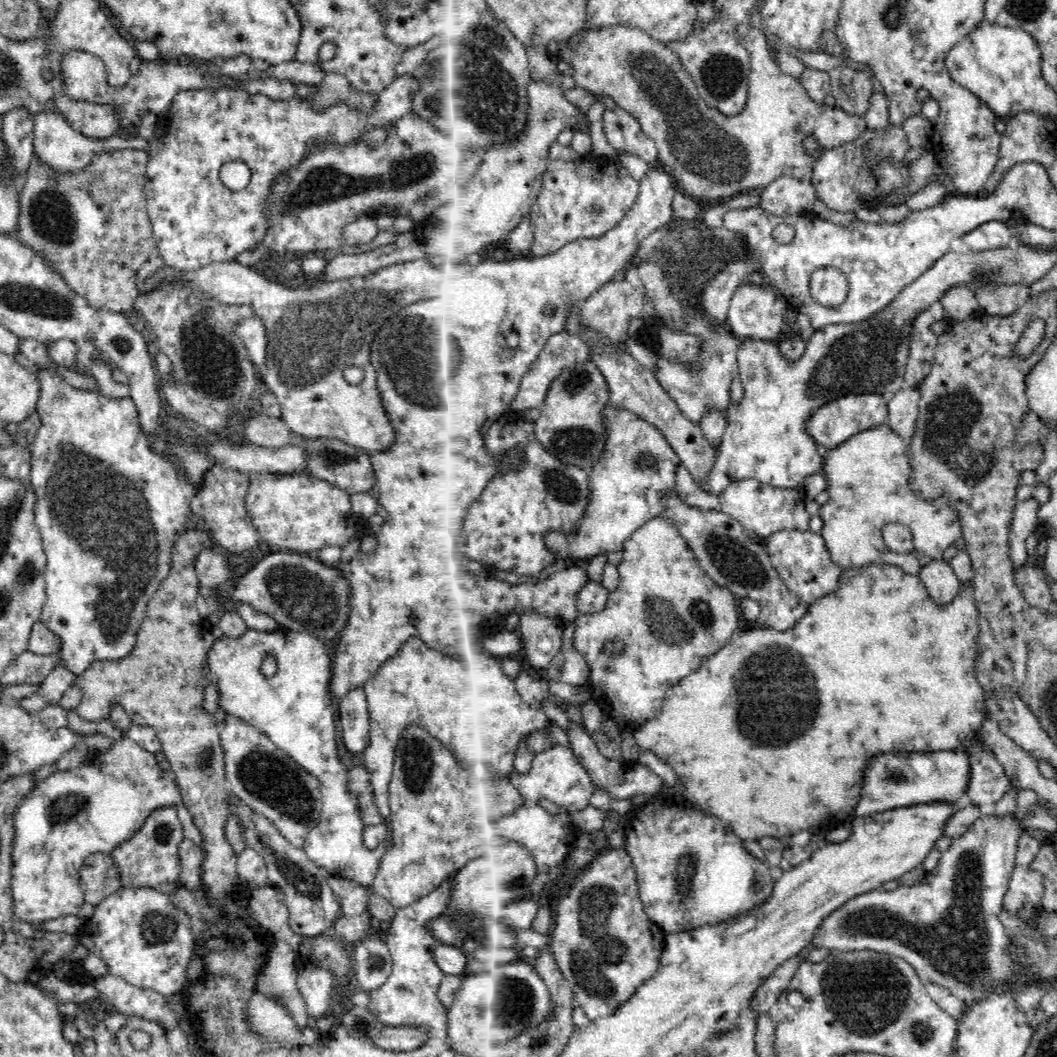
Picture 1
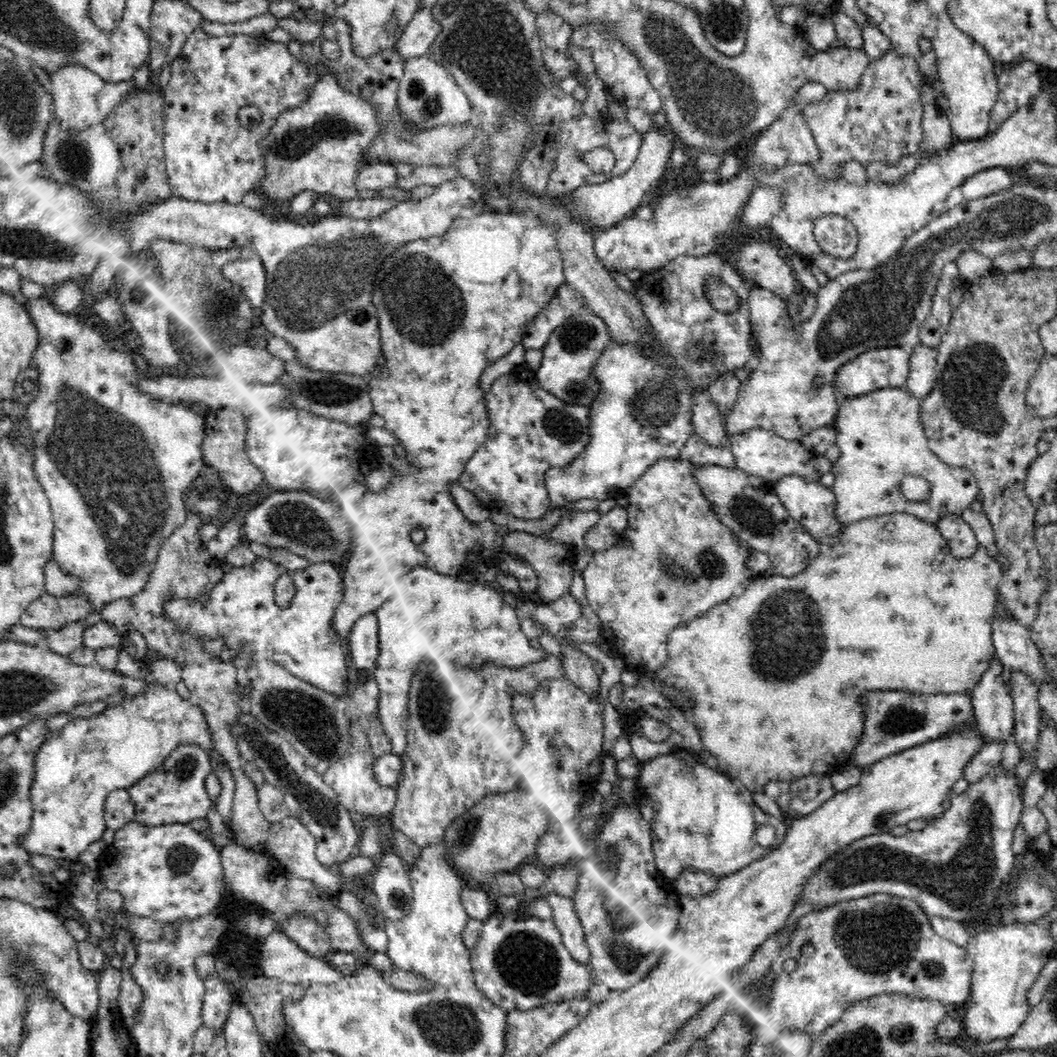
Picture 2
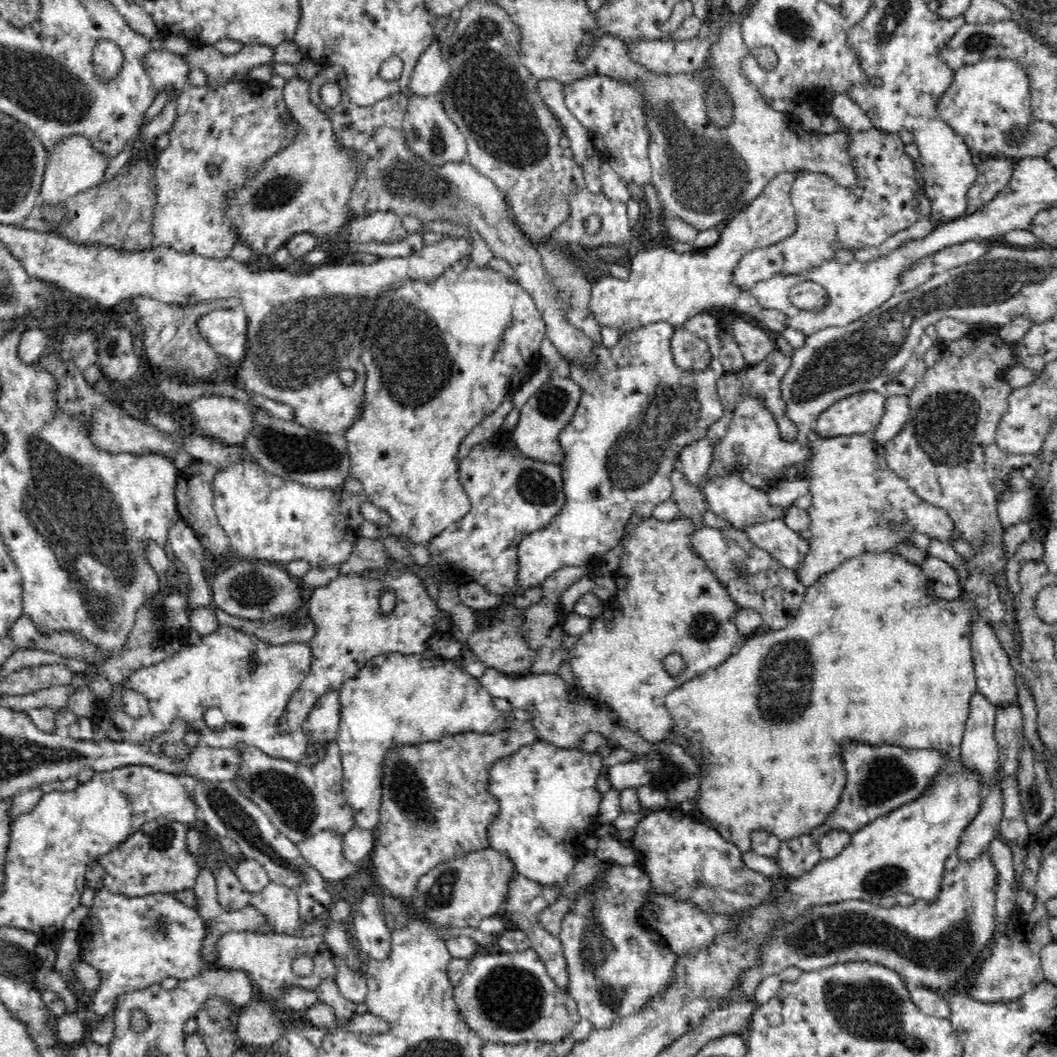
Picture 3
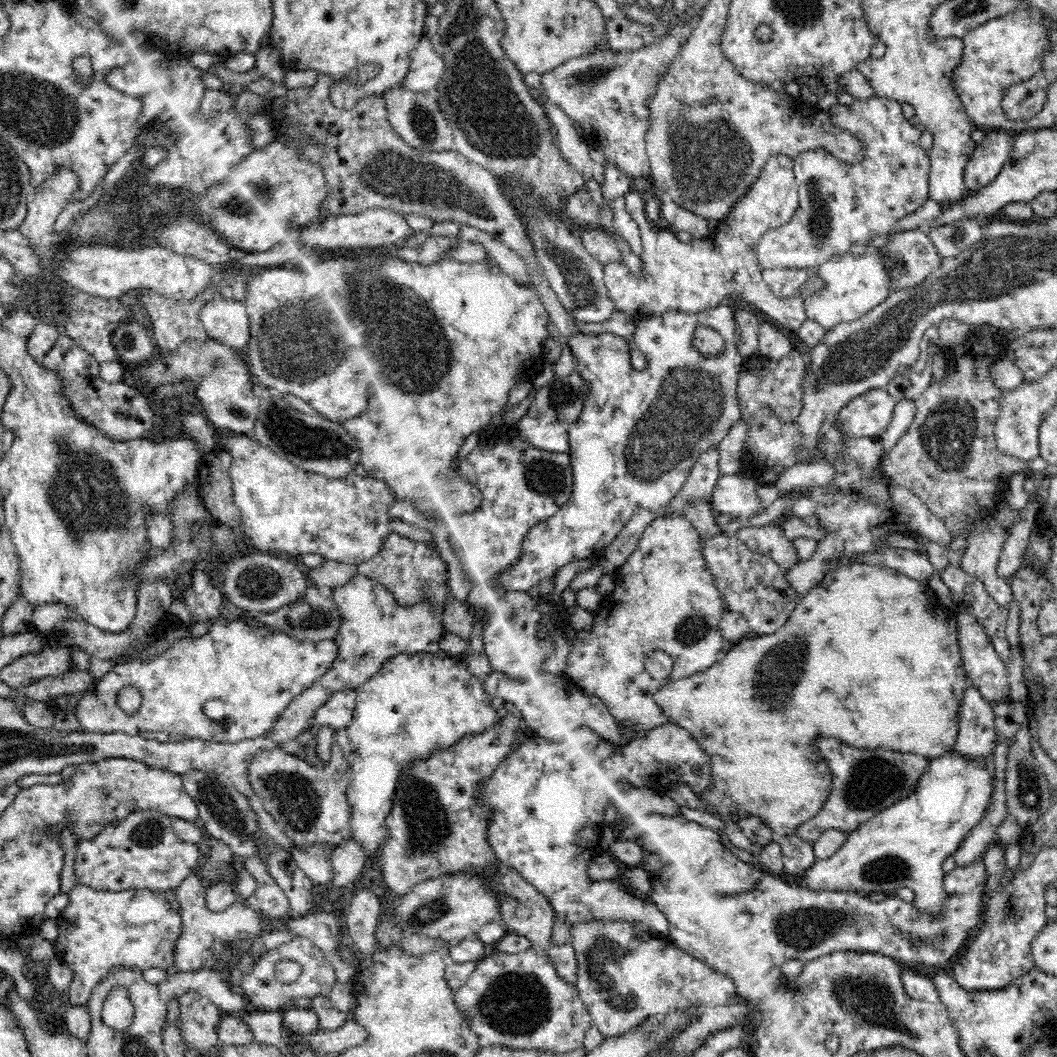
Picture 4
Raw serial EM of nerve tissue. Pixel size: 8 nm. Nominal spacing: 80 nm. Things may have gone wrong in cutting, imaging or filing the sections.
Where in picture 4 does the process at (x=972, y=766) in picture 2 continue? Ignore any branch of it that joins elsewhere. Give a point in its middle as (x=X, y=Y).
(x=986, y=833)

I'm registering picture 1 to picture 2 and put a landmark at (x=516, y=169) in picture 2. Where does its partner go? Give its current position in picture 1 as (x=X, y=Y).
(x=508, y=217)

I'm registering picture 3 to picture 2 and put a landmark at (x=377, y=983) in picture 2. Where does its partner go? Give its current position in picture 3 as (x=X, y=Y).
(x=360, y=1031)

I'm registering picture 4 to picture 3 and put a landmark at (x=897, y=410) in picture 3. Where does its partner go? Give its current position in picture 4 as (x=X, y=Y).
(x=903, y=414)

